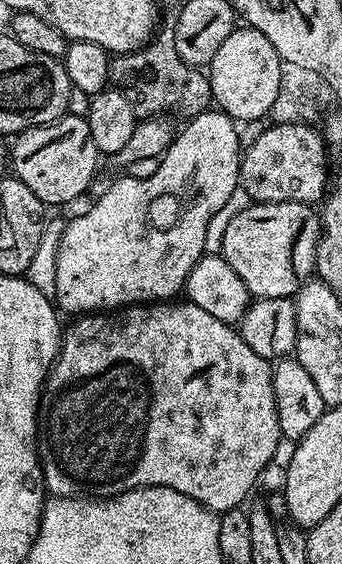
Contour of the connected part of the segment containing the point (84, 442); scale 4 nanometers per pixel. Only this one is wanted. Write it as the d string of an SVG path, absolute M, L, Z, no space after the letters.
M155 302L153 304L132 304L129 308L119 308L117 310L107 310L104 312L92 312L82 314L71 328L67 327L62 333L62 345L58 351L58 357L54 360L50 373L46 376L46 381L42 384L42 397L38 399L38 461L42 467L42 481L46 484L46 491L51 497L55 496L76 496L79 498L105 498L107 496L119 496L121 492L136 490L137 488L171 488L188 498L192 498L197 504L202 504L215 514L221 514L233 508L242 508L245 505L246 495L254 488L254 483L258 480L258 475L266 468L266 463L278 452L278 443L283 443L284 437L280 430L280 422L276 414L276 398L272 390L272 364L271 361L260 358L256 350L248 347L248 342L239 336L237 327L220 322L220 318L212 318L212 314L207 314L205 310L200 310L200 306L189 302Z

